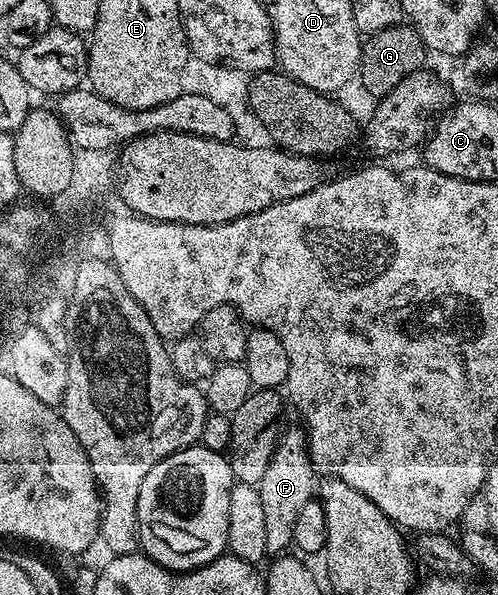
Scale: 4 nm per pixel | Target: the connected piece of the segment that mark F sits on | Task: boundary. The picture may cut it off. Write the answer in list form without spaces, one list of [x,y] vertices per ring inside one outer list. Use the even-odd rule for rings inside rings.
[[[286,430],[277,440],[277,448],[271,457],[271,465],[267,465],[267,473],[263,473],[257,487],[259,497],[263,497],[263,518],[267,536],[267,556],[284,555],[293,547],[295,520],[303,505],[315,497],[315,468],[309,459],[309,444],[304,430]]]

